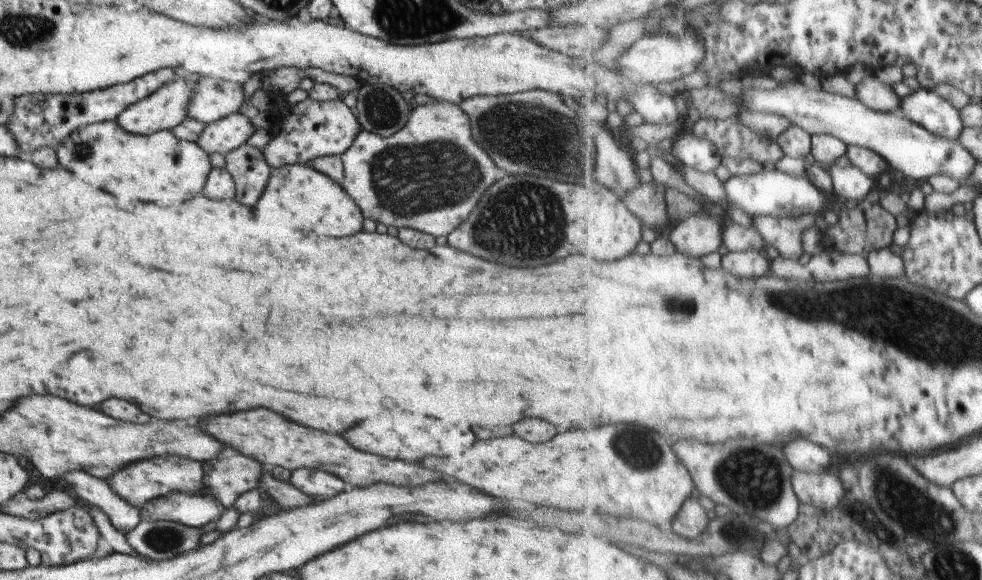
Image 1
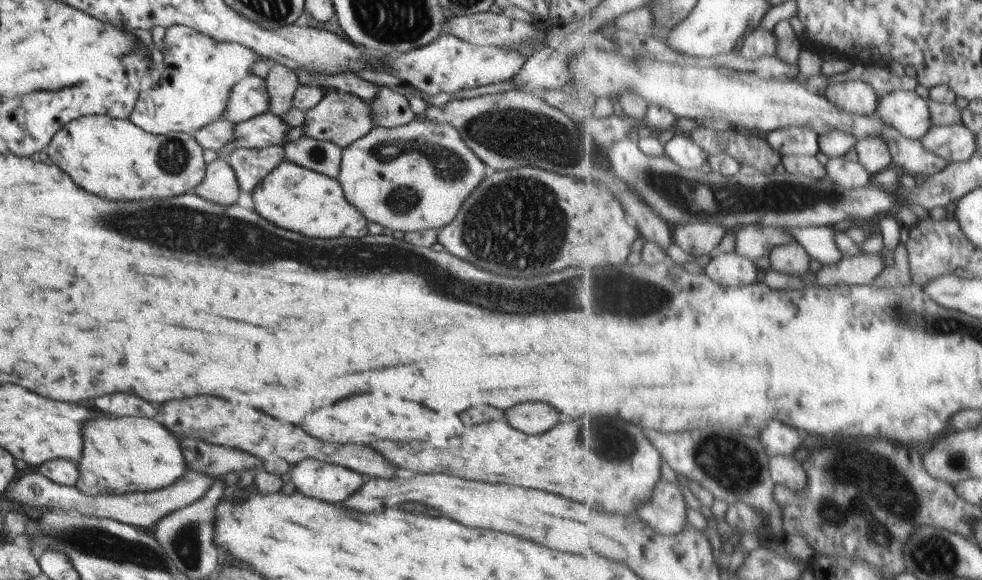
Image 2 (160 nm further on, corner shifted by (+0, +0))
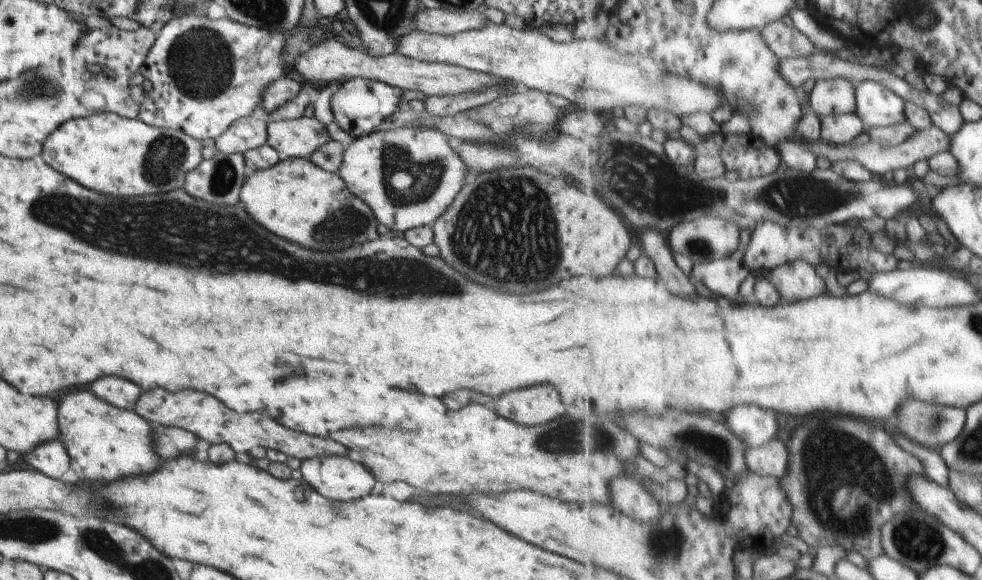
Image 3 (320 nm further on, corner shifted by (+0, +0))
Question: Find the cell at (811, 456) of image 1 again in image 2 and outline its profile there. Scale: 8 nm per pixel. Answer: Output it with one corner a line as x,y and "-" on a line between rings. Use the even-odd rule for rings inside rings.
765,422
761,426
759,440
763,444
765,452
769,456
785,455
792,457
803,444
799,432
787,424
781,422

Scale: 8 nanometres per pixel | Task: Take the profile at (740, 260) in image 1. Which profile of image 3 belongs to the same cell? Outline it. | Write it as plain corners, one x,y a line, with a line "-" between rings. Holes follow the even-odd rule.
726,258
694,265
692,279
703,282
711,292
719,296
733,298
739,294
739,286
750,272
743,262

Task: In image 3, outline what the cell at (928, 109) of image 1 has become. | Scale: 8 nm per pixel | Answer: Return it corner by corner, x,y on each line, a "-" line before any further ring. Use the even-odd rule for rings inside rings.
862,80
855,84
856,112
866,130
888,127
906,120
906,101
878,81

